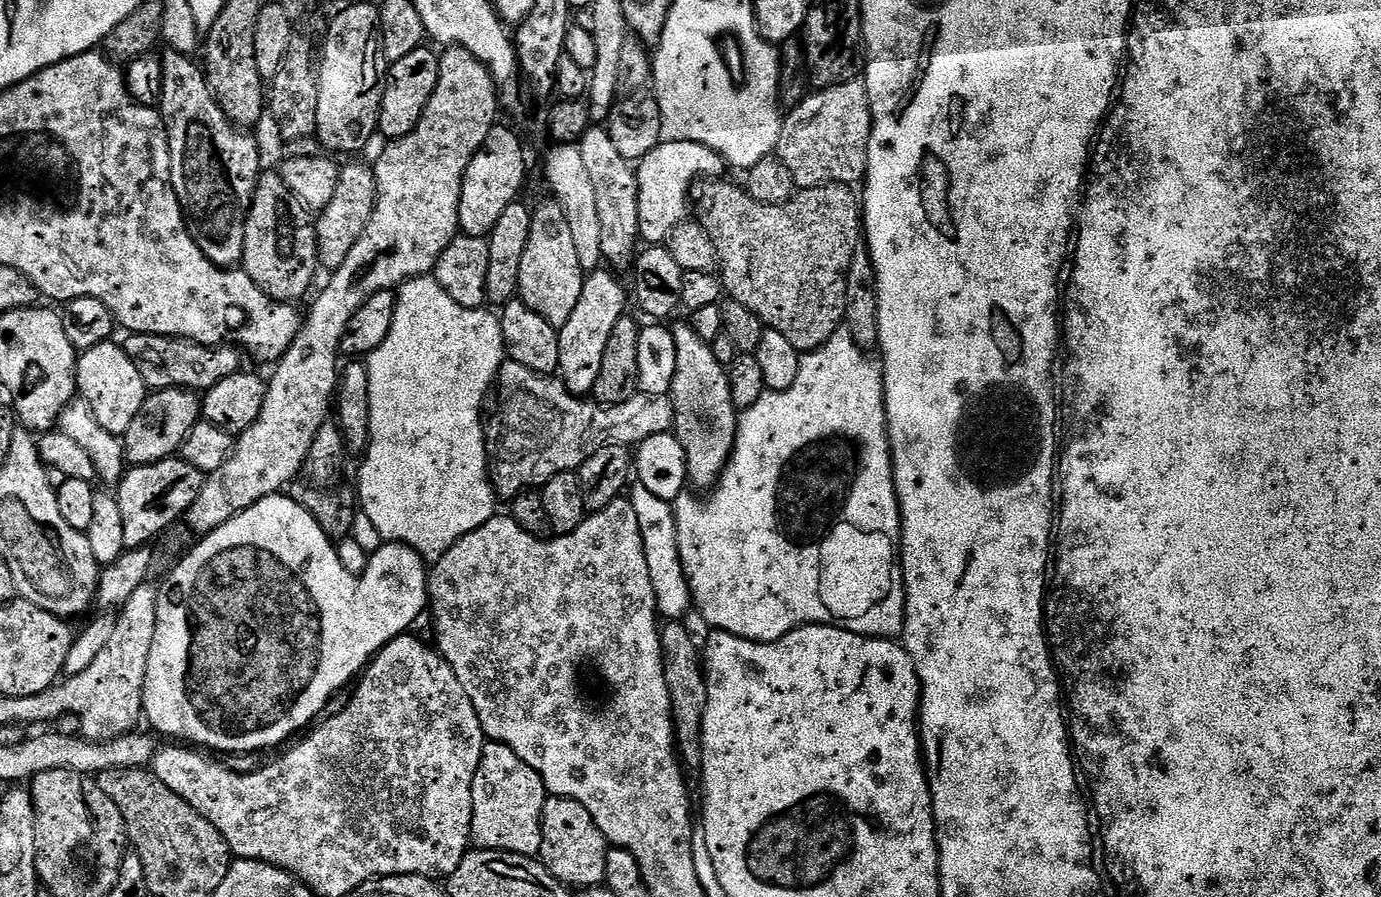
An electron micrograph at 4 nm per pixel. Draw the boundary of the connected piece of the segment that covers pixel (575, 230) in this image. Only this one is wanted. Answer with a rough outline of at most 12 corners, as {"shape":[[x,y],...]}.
{"shape":[[576,144],[553,147],[544,176],[585,274],[601,267],[594,186]]}

